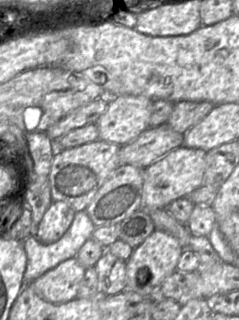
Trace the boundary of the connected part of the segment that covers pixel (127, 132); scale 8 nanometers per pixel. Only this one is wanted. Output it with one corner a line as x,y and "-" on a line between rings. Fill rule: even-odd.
118,95
109,98
105,111
96,121
99,139
124,146
150,127
153,100
138,95

